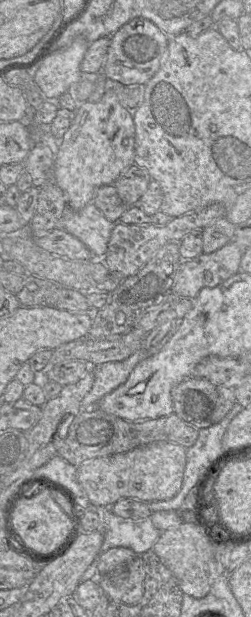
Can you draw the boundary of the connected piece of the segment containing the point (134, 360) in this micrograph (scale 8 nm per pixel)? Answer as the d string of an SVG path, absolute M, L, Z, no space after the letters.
M173 335L165 338L154 347L139 349L122 361L107 362L93 367L94 381L88 394L82 400L82 410L96 407L97 403L107 394L122 385L135 366L144 359L158 353Z

